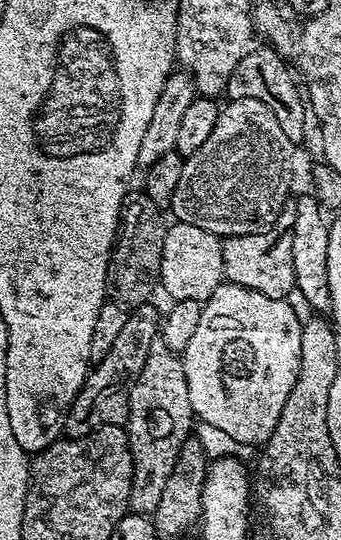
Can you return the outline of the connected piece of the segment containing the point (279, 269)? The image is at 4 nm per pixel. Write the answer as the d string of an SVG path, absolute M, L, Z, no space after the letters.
M282 215L272 227L262 232L224 238L221 246L225 281L259 291L259 295L271 295L271 299L286 300L295 287L295 269L291 267L292 228L292 216Z

